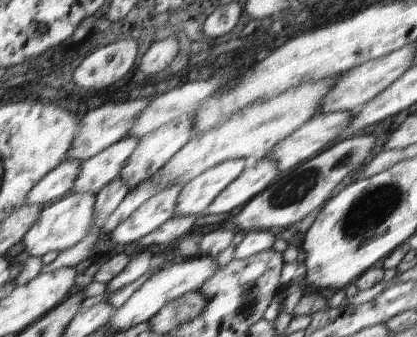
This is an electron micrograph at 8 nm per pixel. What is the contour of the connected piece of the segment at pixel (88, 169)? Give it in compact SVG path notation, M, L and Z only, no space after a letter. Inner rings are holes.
M123 138L117 144L109 146L100 154L86 159L83 163L80 177L71 194L93 192L107 186L113 178L121 174L127 161L133 155L141 138Z

